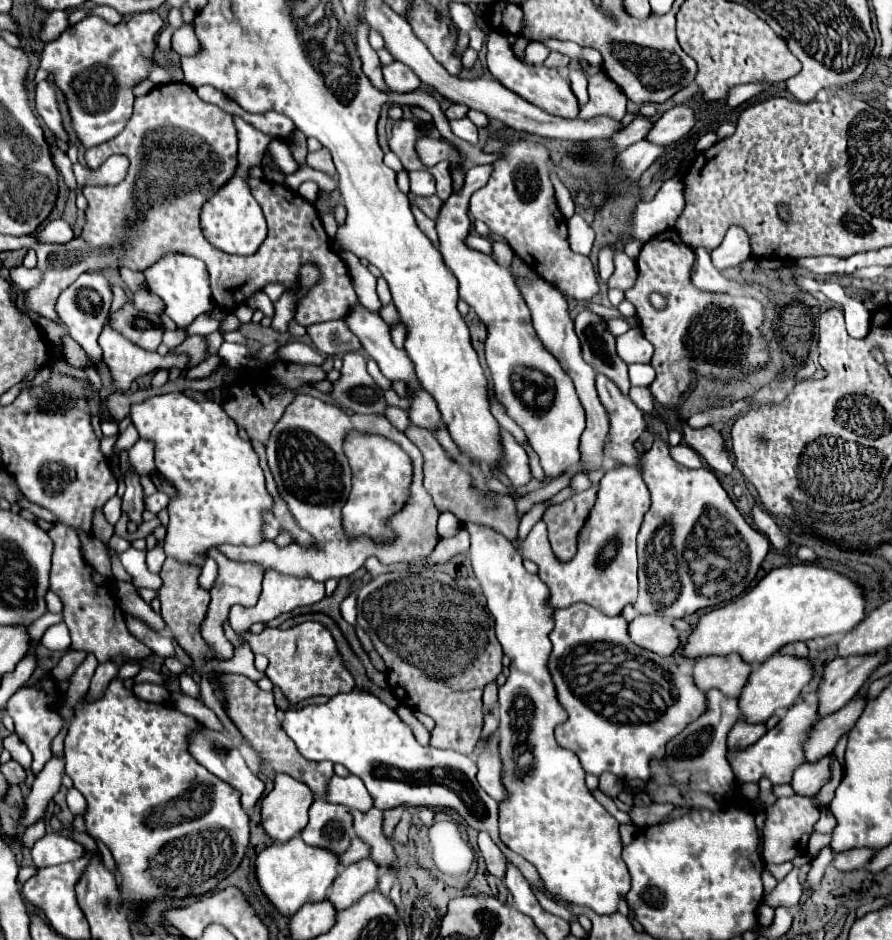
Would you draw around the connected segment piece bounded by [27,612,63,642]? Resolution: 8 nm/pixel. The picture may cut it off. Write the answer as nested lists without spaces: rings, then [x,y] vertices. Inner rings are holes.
[[[46,612],[42,617],[37,619],[28,629],[28,635],[33,642],[38,642],[44,632],[52,625],[63,621],[63,614],[53,614]]]

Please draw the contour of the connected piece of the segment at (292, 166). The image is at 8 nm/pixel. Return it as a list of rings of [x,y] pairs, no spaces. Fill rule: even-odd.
[[[274,139],[274,141],[270,143],[268,151],[270,151],[272,159],[276,161],[276,165],[280,167],[280,171],[284,171],[286,175],[288,175],[288,173],[296,173],[296,171],[300,169],[300,163],[294,161],[294,157],[290,155],[288,145],[286,145],[282,139]]]

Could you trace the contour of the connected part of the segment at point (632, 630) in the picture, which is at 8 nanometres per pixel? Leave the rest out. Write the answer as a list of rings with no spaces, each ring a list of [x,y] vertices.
[[[638,615],[630,623],[628,633],[636,645],[642,645],[644,649],[650,649],[664,657],[674,655],[680,645],[678,631],[670,623],[670,619],[662,615]]]

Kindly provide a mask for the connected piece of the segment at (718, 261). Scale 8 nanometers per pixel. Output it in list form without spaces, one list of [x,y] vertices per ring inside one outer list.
[[[732,225],[722,241],[722,245],[714,251],[710,251],[710,257],[714,261],[714,267],[718,271],[736,267],[744,263],[746,259],[752,257],[752,247],[750,247],[750,237],[740,225]]]

